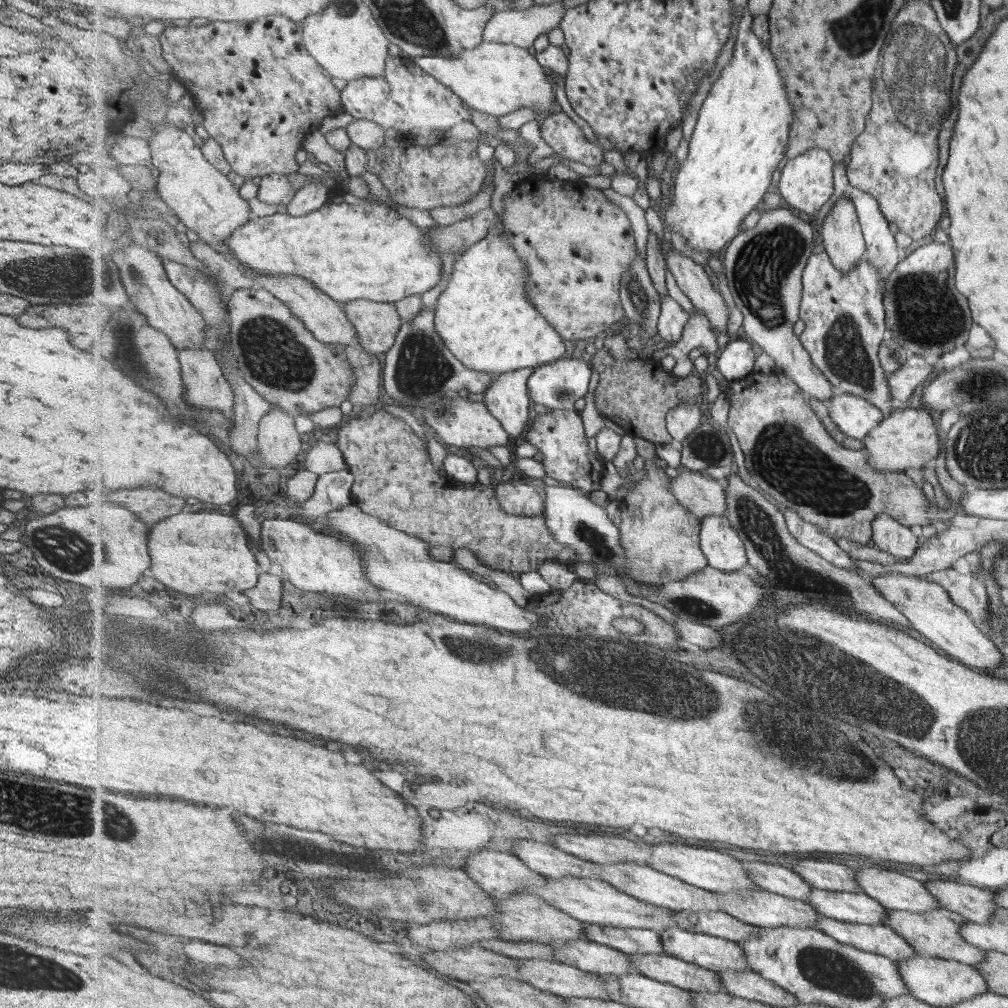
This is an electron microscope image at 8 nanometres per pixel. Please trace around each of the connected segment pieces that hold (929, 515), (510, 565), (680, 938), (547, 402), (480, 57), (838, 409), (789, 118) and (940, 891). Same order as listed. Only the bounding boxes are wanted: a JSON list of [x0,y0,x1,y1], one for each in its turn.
[[726,368,954,545],[337,409,581,575],[660,926,752,973],[528,358,593,410],[413,41,558,118],[830,393,885,438],[661,14,795,255],[924,878,996,924]]

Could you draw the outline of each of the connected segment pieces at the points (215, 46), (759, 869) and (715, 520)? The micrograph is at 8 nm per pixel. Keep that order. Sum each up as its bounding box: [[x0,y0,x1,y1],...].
[[155,16,346,178],[744,860,815,901],[702,514,748,571]]

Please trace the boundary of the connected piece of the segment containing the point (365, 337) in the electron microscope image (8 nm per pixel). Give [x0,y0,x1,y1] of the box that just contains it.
[344,299,403,355]

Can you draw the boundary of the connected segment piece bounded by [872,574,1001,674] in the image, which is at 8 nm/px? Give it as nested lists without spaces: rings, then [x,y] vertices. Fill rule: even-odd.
[[[883,574],[872,582],[877,591],[912,622],[919,635],[936,644],[952,660],[987,674],[992,674],[993,669],[1001,664],[1001,655],[991,640],[978,630],[964,609],[951,603],[945,590],[935,582],[905,574]]]

